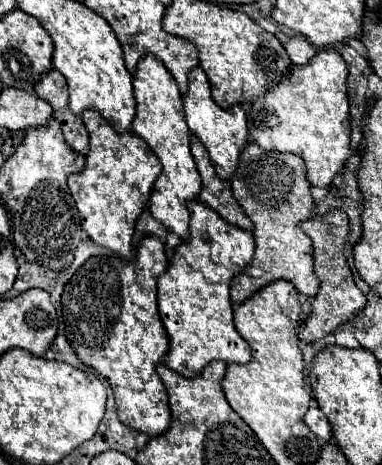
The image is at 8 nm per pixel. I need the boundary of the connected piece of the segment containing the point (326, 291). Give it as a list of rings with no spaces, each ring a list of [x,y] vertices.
[[[330,208],[324,216],[314,216],[306,222],[300,222],[302,230],[312,238],[312,248],[314,248],[314,272],[320,280],[318,294],[312,298],[312,314],[300,326],[298,336],[304,342],[316,342],[324,338],[326,334],[334,332],[338,326],[346,324],[364,304],[366,296],[358,290],[354,284],[352,272],[348,268],[346,256],[344,256],[344,246],[348,240],[348,216],[340,208]]]

